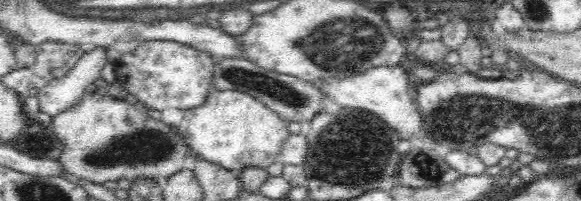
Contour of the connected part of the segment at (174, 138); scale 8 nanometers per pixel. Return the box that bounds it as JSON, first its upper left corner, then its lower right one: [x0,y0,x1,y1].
[51,94,188,184]

